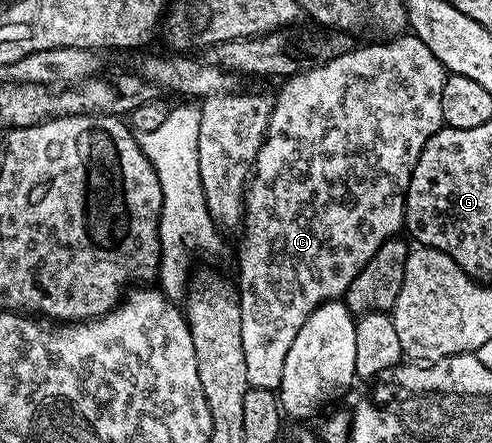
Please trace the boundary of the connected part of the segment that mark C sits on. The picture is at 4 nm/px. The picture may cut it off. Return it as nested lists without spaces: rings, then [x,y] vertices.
[[[406,32],[400,36],[390,37],[385,42],[373,42],[370,46],[358,45],[343,56],[335,56],[329,62],[310,65],[308,68],[284,79],[280,83],[281,91],[271,102],[269,127],[265,133],[265,143],[259,148],[257,161],[253,163],[253,172],[245,191],[245,217],[243,231],[245,239],[241,242],[241,255],[237,266],[241,269],[239,293],[241,296],[241,319],[243,320],[243,356],[250,360],[257,358],[274,358],[278,363],[287,360],[291,340],[299,336],[299,328],[315,312],[317,306],[325,302],[340,299],[346,288],[359,276],[359,272],[379,252],[381,245],[388,238],[398,237],[405,224],[405,193],[413,175],[415,164],[431,136],[442,129],[441,101],[443,84],[447,77],[445,65],[438,60],[435,52],[423,44],[417,35]]]

